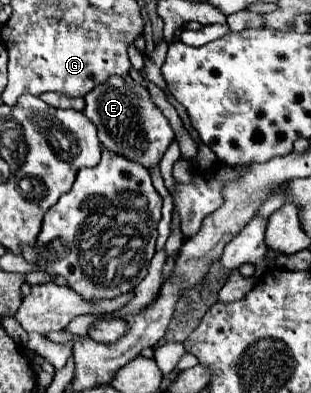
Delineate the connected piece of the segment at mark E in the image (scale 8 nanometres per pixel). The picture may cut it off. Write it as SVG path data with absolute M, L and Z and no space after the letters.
M110 77L108 83L92 89L84 99L84 115L96 125L98 139L106 149L128 157L146 169L160 163L168 145L174 141L174 131L142 85L132 77Z

